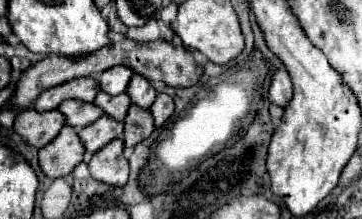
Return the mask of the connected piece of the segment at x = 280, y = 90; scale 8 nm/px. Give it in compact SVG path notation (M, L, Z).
M281 69L281 71L275 73L275 77L273 77L273 81L271 81L269 99L271 99L271 103L275 103L275 105L279 105L279 107L285 109L285 107L289 105L291 97L293 97L291 77L289 77L289 73L287 73L285 69Z

